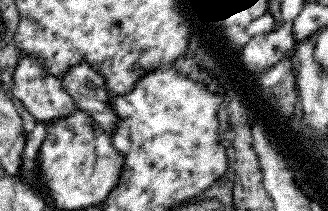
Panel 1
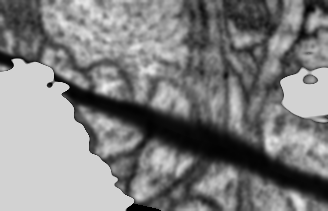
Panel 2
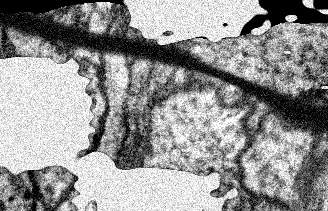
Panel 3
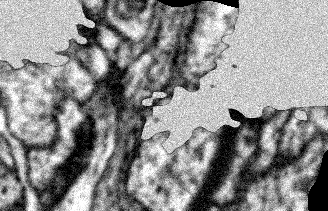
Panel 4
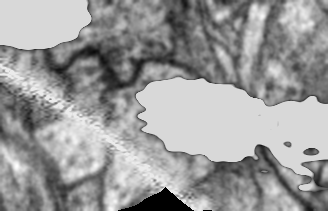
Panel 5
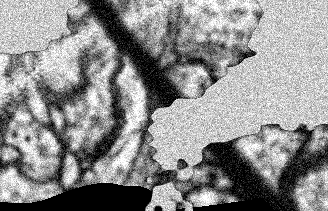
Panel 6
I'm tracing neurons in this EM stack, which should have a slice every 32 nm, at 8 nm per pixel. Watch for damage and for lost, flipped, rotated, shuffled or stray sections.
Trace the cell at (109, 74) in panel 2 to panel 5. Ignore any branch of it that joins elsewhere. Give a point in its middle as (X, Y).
(88, 82)

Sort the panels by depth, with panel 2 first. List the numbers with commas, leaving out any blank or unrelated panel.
2, 5, 3, 6, 4, 1

